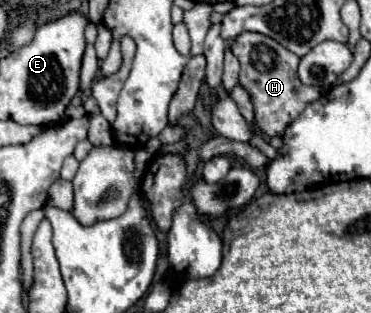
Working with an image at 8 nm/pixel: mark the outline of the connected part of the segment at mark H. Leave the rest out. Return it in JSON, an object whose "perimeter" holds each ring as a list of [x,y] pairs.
{"perimeter":[[[241,33],[231,45],[233,55],[241,63],[239,83],[251,95],[255,109],[255,125],[267,137],[283,135],[285,127],[305,109],[307,103],[321,97],[319,87],[307,87],[297,77],[299,57],[279,45],[275,39],[261,33]]]}

